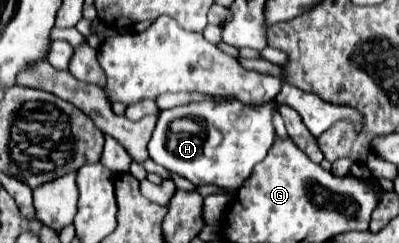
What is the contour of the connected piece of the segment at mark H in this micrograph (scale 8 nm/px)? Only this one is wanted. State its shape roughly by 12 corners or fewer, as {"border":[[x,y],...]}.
{"border":[[162,110],[148,154],[192,184],[238,190],[274,144],[272,110]]}

